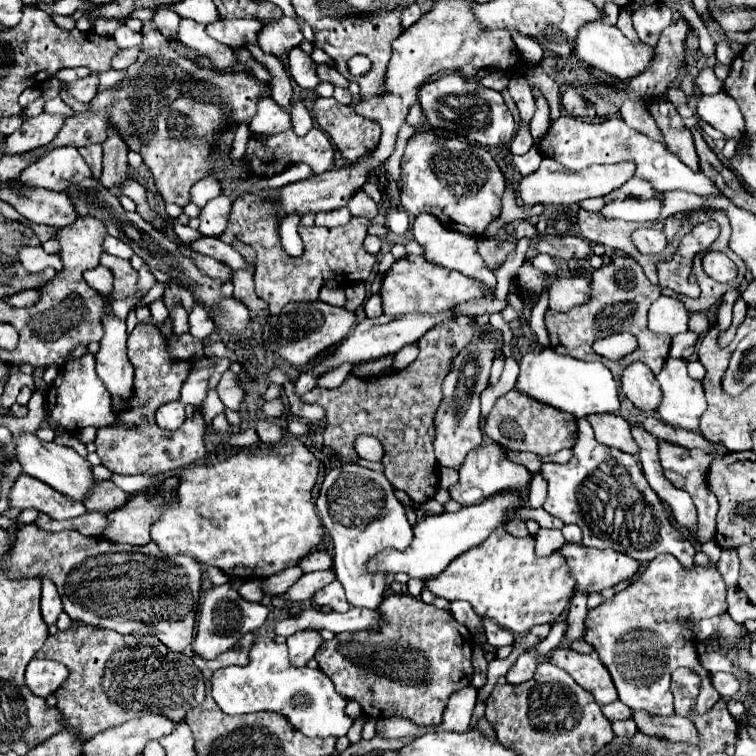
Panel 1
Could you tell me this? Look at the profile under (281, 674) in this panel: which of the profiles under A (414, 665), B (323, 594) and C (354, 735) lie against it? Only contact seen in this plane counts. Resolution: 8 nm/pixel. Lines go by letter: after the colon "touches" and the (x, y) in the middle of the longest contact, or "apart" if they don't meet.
A: touches (331, 684)
B: apart
C: touches (350, 727)

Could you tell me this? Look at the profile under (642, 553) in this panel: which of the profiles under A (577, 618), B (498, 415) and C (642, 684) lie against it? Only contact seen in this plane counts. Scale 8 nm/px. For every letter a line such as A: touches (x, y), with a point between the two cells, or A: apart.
A: apart
B: touches (577, 434)
C: touches (672, 556)

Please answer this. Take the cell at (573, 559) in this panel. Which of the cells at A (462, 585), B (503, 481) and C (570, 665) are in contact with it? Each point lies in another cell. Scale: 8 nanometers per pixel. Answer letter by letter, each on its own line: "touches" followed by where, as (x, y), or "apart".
A: touches (568, 568)
B: apart
C: apart

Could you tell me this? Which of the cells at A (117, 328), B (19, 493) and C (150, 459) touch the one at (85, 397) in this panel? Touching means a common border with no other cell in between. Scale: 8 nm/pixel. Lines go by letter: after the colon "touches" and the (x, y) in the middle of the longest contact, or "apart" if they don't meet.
A: touches (100, 377)
B: apart
C: touches (114, 414)

